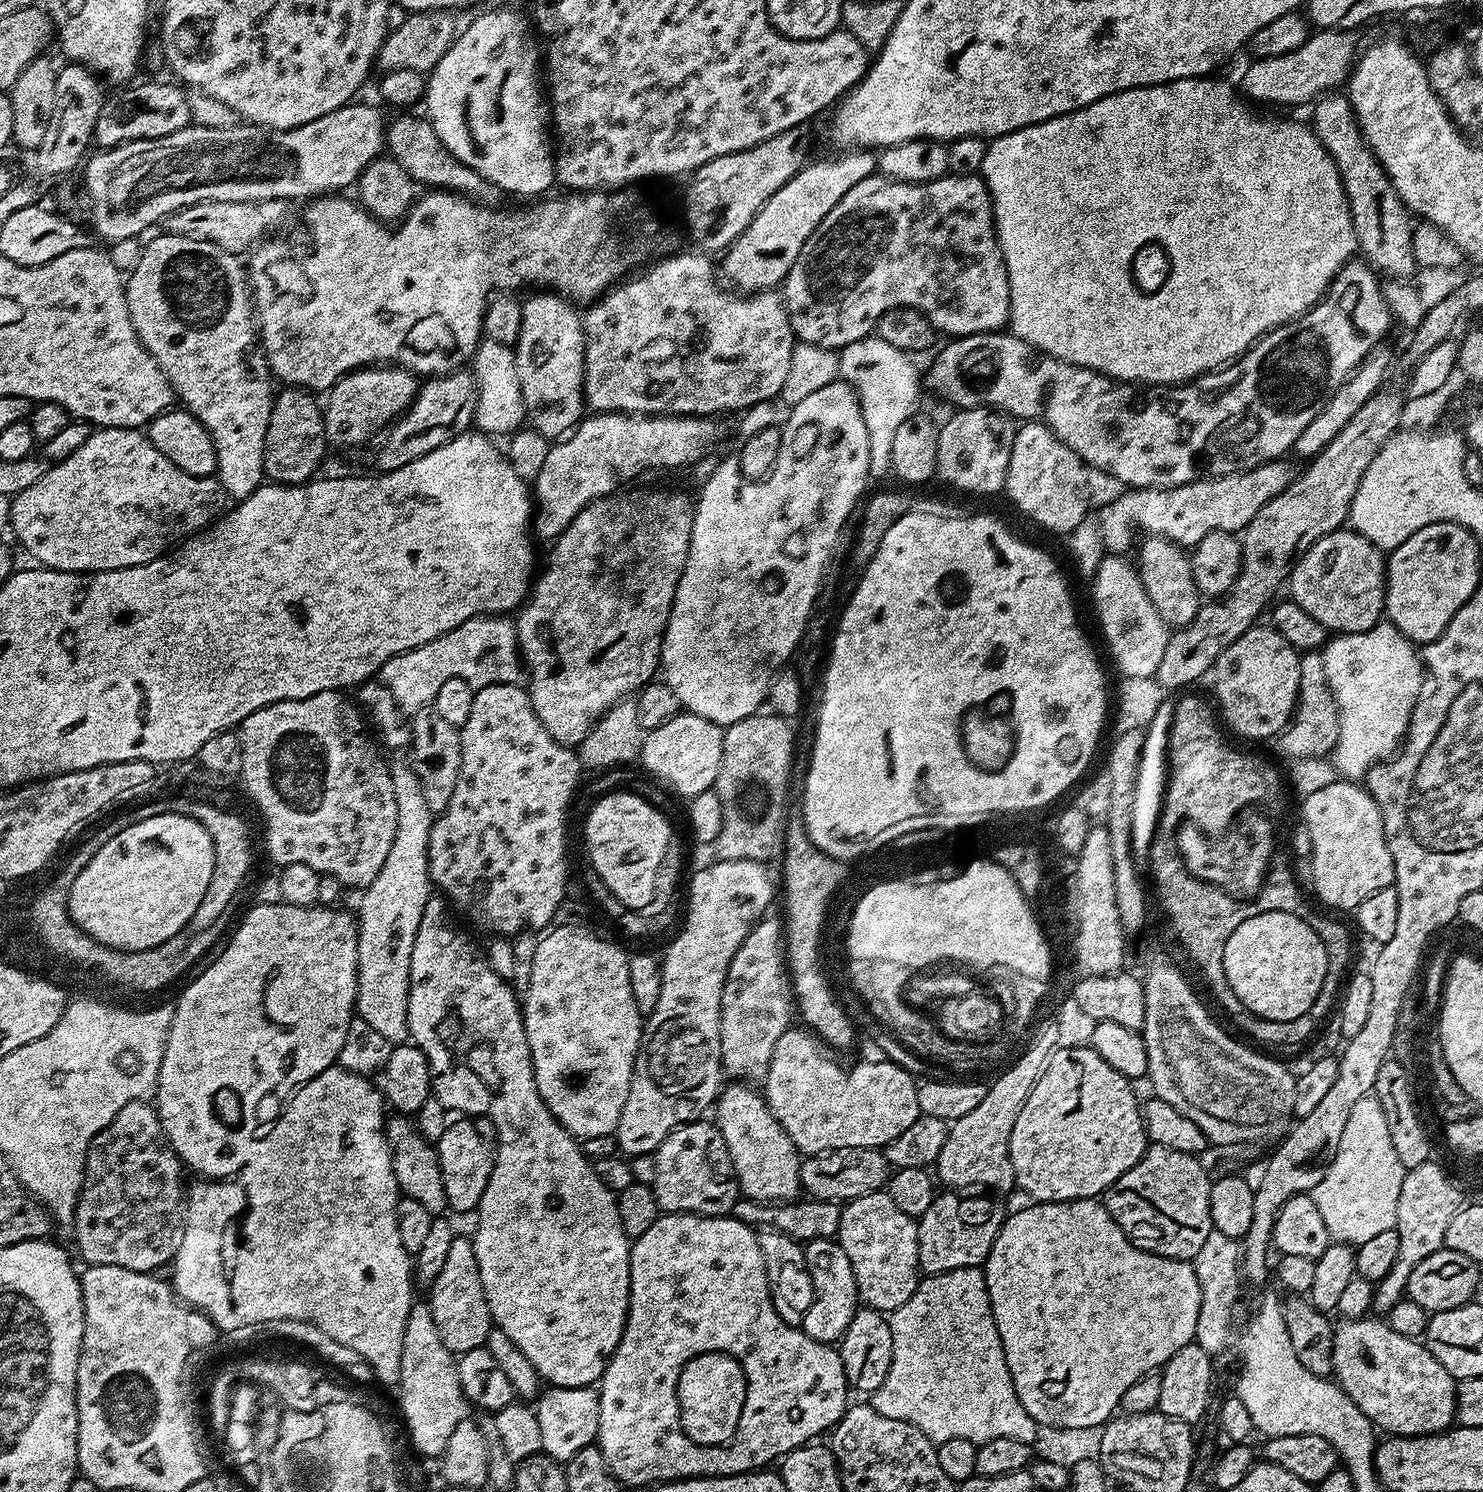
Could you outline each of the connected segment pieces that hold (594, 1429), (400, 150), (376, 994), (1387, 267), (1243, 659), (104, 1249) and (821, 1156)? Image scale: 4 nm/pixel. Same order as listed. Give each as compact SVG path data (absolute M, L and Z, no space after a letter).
M548 1386L534 1404L538 1426L542 1433L543 1455L567 1462L586 1446L596 1444L600 1434L600 1393L592 1386L558 1388Z
M412 114L397 115L400 117L393 124L391 121L387 125L386 152L387 155L396 159L398 166L402 166L406 174L410 174L410 178L416 180L417 185L428 190L455 192L458 196L466 196L469 200L485 206L496 206L501 203L499 200L502 199L502 193L497 184L492 184L486 178L482 178L482 174L466 166L466 162L454 158L454 154L450 154L446 146L442 146L442 138L434 134L434 126L423 115L408 115Z
M407 763L391 765L394 802L398 805L398 826L394 846L378 870L378 878L363 889L358 912L358 970L356 971L356 1007L368 1026L395 1046L409 1039L408 991L410 990L410 954L434 885L428 879L428 843L434 813L426 806L422 782Z
M1325 94L1315 101L1312 110L1310 127L1330 154L1340 175L1340 181L1348 199L1348 209L1352 215L1359 255L1364 255L1365 257L1361 257L1377 273L1385 272L1385 277L1407 281L1415 272L1418 272L1418 265L1412 253L1414 220L1408 207L1398 198L1378 158L1364 141L1356 116L1352 112L1352 104L1347 95Z
M1253 626L1238 638L1238 642L1230 642L1222 654L1218 654L1216 664L1212 667L1210 681L1216 691L1216 700L1220 703L1220 712L1224 720L1240 736L1248 740L1268 740L1279 737L1287 724L1292 721L1292 714L1296 711L1298 698L1298 678L1300 677L1301 653L1296 651L1278 630L1271 626Z
M135 1100L134 1102L126 1102L126 1106L122 1106L122 1110L118 1110L118 1114L114 1114L114 1118L105 1128L98 1133L90 1142L88 1153L84 1159L84 1181L80 1187L80 1196L76 1199L76 1222L74 1225L74 1233L76 1232L76 1248L80 1251L80 1256L85 1261L85 1265L91 1266L122 1266L122 1270L134 1270L135 1272L155 1273L156 1268L171 1265L176 1258L176 1251L182 1242L182 1213L186 1207L186 1183L180 1177L182 1173L182 1165L180 1157L177 1156L172 1143L166 1138L166 1130L162 1126L160 1116L156 1113L155 1103L148 1100Z
M838 1148L805 1155L800 1166L801 1189L813 1200L847 1202L881 1191L887 1185L890 1165L880 1148Z

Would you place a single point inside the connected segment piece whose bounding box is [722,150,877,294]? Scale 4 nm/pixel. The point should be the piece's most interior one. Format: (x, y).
(759, 260)

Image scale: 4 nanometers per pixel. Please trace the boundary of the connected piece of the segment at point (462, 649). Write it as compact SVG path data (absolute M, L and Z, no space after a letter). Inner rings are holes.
M481 614L414 650L390 658L380 668L378 680L394 694L400 711L411 714L431 704L449 678L462 678L478 689L485 684L515 684L521 676L515 623L504 614Z

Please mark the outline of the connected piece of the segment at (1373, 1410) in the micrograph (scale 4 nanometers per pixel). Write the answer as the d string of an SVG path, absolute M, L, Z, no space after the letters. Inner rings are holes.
M1363 1318L1337 1323L1334 1328L1334 1350L1332 1351L1332 1376L1340 1389L1347 1394L1370 1418L1381 1433L1393 1436L1432 1436L1453 1427L1456 1419L1457 1381L1430 1354L1419 1339L1395 1332L1383 1319Z

